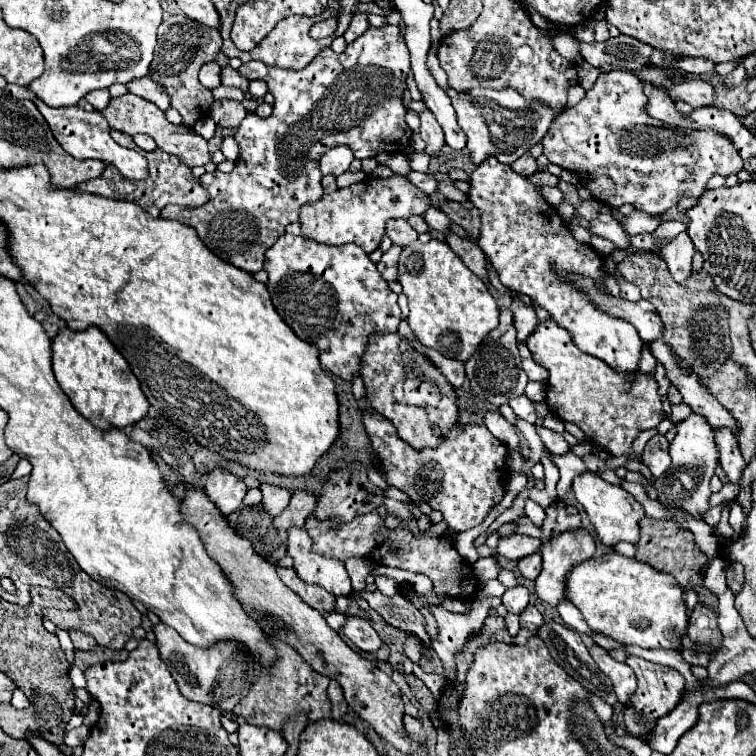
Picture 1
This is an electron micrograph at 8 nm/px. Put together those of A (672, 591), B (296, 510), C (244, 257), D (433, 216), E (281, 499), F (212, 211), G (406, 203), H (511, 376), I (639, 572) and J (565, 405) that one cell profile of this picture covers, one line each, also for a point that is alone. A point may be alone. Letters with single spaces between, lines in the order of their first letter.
A I
B
C F
D
E
G
H
J

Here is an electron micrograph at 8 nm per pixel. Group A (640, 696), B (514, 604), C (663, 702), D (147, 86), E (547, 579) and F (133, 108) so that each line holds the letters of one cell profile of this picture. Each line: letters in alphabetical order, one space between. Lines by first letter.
A C
B
D
E
F

